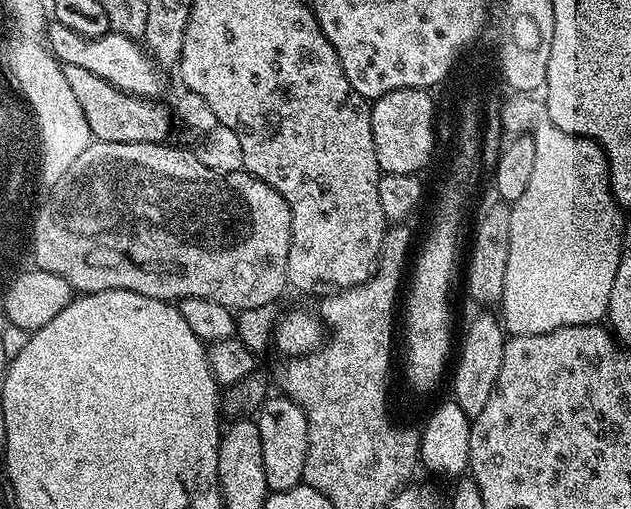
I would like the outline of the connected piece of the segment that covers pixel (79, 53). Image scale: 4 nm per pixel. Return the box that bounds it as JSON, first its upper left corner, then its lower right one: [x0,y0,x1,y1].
[47,18,165,98]

